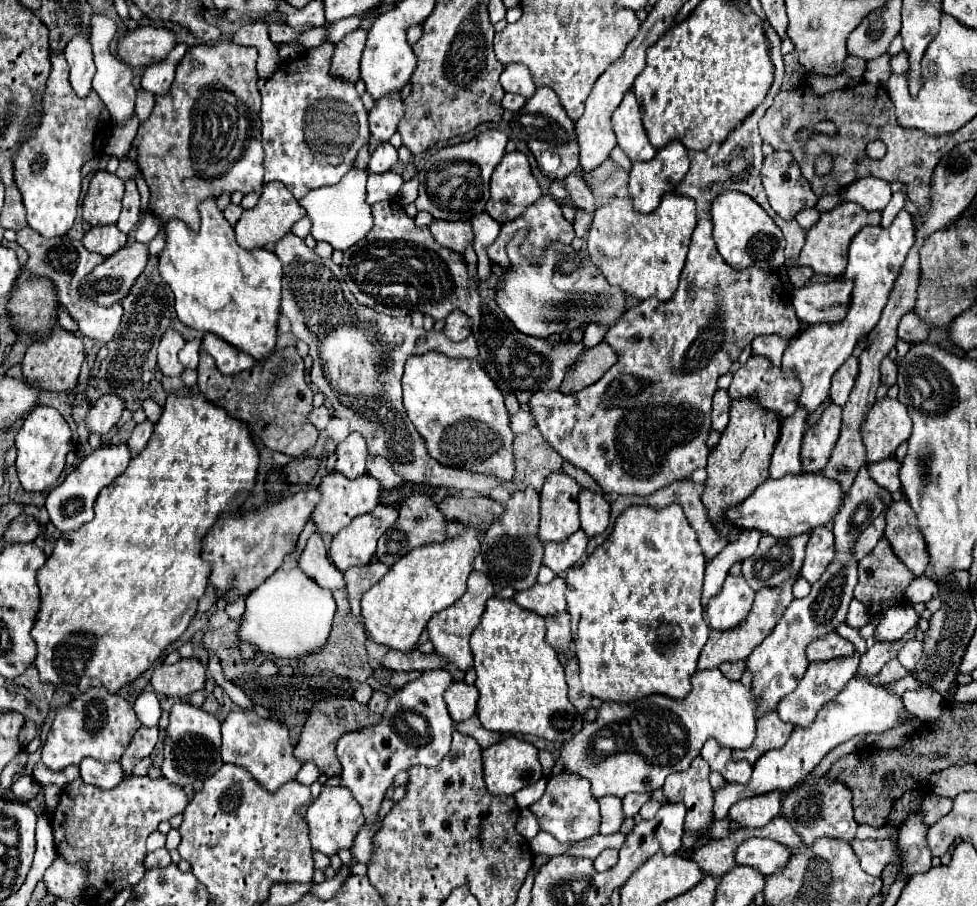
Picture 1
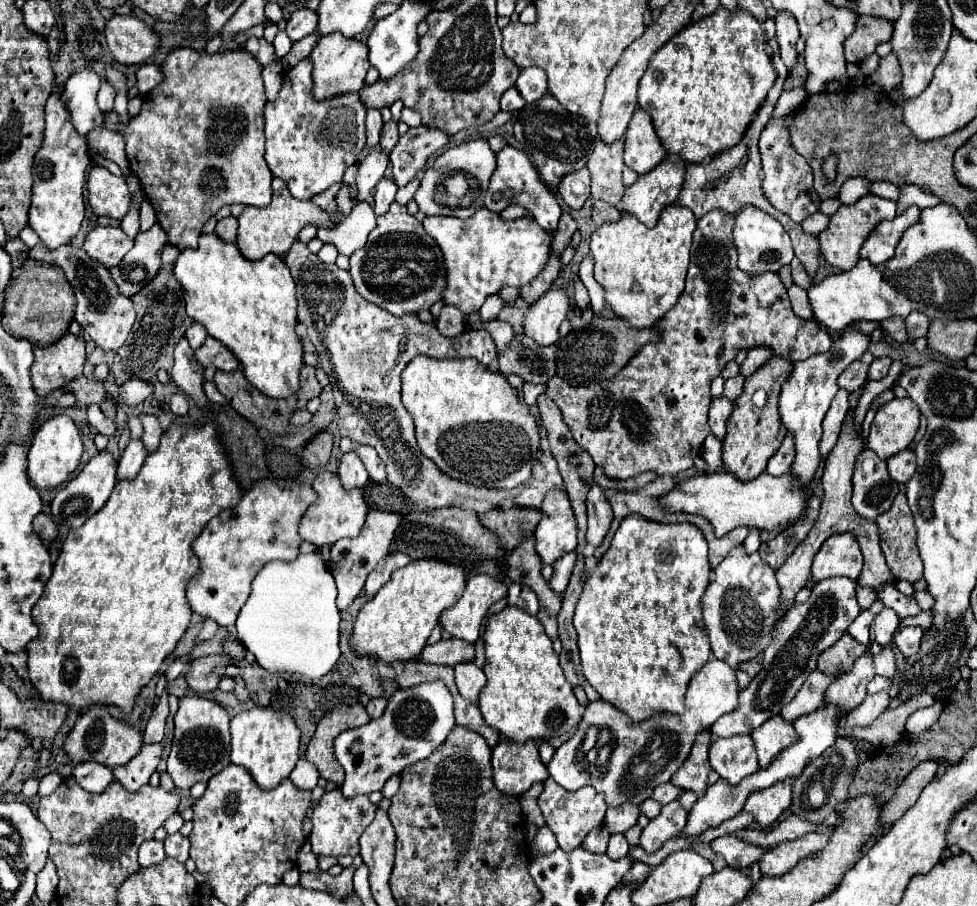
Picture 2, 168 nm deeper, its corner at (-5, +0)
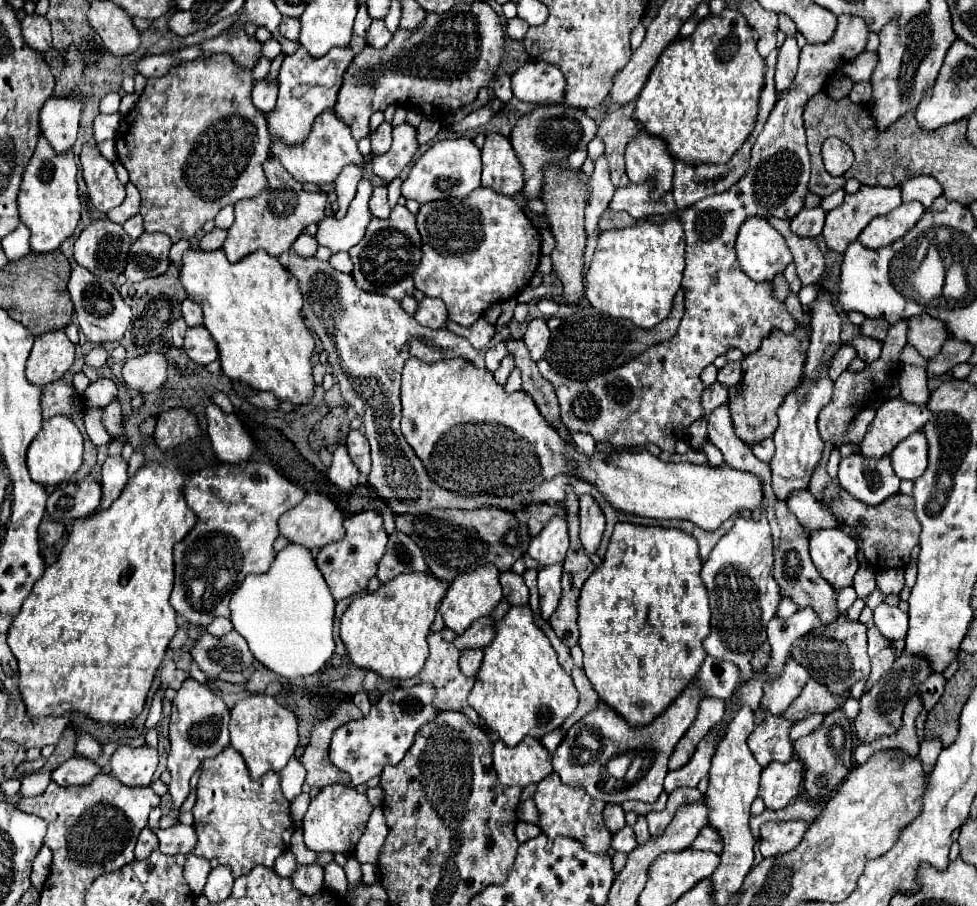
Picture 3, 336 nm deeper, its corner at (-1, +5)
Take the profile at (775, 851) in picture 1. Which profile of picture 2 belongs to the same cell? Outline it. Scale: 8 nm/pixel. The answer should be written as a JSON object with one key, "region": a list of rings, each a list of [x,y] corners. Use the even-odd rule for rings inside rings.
{"region":[[[723,835],[711,841],[711,849],[721,855],[729,867],[737,869],[749,869],[753,863],[757,863],[763,857],[763,849],[759,845],[751,845],[743,839],[737,839],[735,835]]]}

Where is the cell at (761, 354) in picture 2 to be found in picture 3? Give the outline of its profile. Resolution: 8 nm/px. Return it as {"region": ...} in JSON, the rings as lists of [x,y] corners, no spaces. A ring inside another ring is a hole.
{"region":[[[741,360],[737,362],[727,362],[721,370],[719,370],[719,376],[717,380],[725,386],[735,386],[739,380],[741,380]]]}

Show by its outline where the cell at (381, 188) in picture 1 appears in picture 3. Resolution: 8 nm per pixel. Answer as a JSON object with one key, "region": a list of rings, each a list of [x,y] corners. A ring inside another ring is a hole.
{"region":[[[375,186],[371,200],[369,200],[369,210],[375,218],[387,218],[389,216],[389,204],[387,204],[387,186]]]}

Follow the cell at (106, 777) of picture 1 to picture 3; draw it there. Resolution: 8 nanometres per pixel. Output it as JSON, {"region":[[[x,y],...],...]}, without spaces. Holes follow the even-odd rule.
{"region":[[[73,756],[53,772],[53,782],[57,782],[59,786],[87,786],[97,774],[101,774],[101,768],[93,760]]]}

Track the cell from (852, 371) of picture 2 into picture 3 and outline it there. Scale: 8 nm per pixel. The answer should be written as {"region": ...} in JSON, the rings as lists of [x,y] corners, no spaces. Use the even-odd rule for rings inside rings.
{"region":[[[843,344],[843,346],[841,346],[841,350],[837,352],[837,356],[835,356],[835,358],[833,358],[833,362],[831,362],[829,378],[831,378],[831,380],[837,380],[837,378],[839,378],[839,374],[843,374],[843,372],[847,370],[847,366],[849,366],[855,358],[857,358],[855,348],[851,348],[849,344]]]}

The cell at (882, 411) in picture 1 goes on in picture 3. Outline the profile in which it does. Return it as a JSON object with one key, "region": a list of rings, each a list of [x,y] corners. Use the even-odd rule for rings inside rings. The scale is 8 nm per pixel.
{"region":[[[889,398],[879,406],[863,442],[859,444],[859,452],[869,458],[887,456],[901,440],[923,428],[929,418],[931,412],[925,406],[915,406],[901,398]]]}

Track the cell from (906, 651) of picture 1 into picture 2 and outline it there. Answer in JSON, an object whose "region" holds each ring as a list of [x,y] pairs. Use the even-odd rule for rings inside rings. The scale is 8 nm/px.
{"region":[[[899,627],[895,631],[895,645],[905,657],[911,657],[915,655],[915,651],[919,651],[921,639],[923,639],[921,627]]]}

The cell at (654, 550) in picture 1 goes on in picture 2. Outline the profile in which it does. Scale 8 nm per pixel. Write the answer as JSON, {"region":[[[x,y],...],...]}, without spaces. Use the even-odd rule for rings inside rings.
{"region":[[[629,515],[621,521],[609,551],[601,557],[599,565],[593,573],[589,573],[583,593],[579,597],[577,609],[575,609],[575,631],[577,631],[577,645],[581,653],[581,667],[585,679],[593,685],[593,689],[601,695],[601,699],[609,701],[617,709],[625,711],[633,721],[645,721],[655,713],[675,713],[681,715],[685,711],[685,691],[691,681],[691,677],[707,663],[709,649],[707,649],[707,637],[703,637],[703,593],[711,579],[711,565],[707,561],[707,541],[701,535],[701,531],[695,525],[689,523],[675,523],[675,525],[663,525],[649,519],[643,519],[641,515]]]}

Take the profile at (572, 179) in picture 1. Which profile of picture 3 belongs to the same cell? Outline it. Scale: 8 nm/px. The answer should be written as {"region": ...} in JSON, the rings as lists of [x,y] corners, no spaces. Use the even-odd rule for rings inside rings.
{"region":[[[607,208],[603,212],[603,216],[599,218],[599,228],[601,230],[613,230],[613,228],[629,226],[629,224],[635,224],[635,218],[627,216],[627,212],[615,212],[611,208]]]}

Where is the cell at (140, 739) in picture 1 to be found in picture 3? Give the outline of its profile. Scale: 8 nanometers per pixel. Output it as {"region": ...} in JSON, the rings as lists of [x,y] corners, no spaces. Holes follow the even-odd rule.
{"region":[[[119,746],[109,764],[111,776],[115,776],[125,786],[149,786],[157,768],[157,748]]]}

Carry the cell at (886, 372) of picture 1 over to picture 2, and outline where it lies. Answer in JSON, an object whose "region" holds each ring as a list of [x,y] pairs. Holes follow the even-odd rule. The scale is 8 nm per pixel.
{"region":[[[877,357],[871,365],[869,365],[869,371],[867,371],[867,379],[883,379],[889,371],[889,365],[891,365],[891,357]]]}

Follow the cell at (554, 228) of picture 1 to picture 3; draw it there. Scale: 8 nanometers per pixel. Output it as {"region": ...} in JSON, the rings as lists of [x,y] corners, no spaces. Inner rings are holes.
{"region":[[[479,188],[461,200],[447,198],[423,204],[417,214],[417,228],[423,238],[423,260],[415,270],[415,286],[425,296],[441,298],[449,310],[449,318],[461,326],[471,326],[493,302],[517,296],[517,290],[523,290],[537,272],[541,232],[509,196],[497,194],[489,188]]]}

